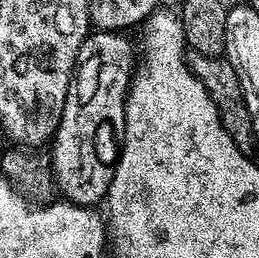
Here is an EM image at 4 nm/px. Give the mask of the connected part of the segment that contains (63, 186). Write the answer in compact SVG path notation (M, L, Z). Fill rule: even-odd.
M96 32L87 39L87 53L79 59L74 71L60 127L50 146L56 189L73 206L92 208L97 205L95 202L103 203L116 171L118 138L112 133L124 125L124 102L134 77L132 46L124 37L120 32Z

